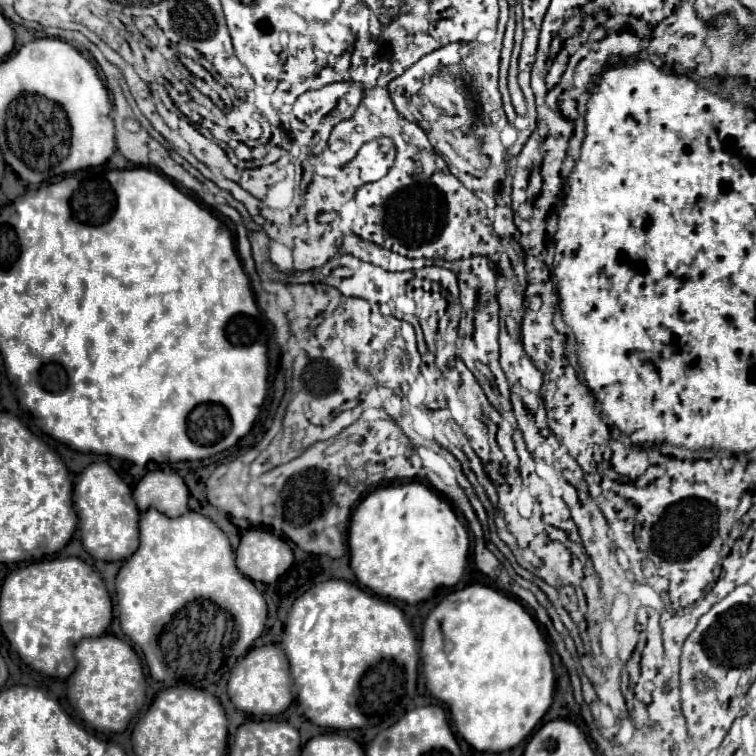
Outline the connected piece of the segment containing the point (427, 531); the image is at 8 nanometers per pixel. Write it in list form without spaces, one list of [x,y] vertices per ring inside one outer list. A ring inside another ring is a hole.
[[[422,483],[374,489],[358,503],[348,529],[350,567],[358,583],[368,587],[374,595],[384,595],[386,599],[404,601],[408,605],[426,601],[438,587],[454,587],[460,581],[468,561],[468,543],[468,531],[458,521],[450,503]]]

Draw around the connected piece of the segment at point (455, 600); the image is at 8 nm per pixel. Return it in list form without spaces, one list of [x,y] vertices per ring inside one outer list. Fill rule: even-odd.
[[[471,584],[450,593],[424,621],[422,673],[428,691],[448,705],[458,735],[476,751],[502,753],[522,743],[552,704],[556,678],[548,645],[534,617],[512,596],[492,587]]]

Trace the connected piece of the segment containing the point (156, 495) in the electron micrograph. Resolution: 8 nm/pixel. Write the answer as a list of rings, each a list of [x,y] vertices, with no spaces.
[[[152,471],[134,489],[140,511],[158,509],[168,517],[180,517],[188,511],[188,487],[178,473]]]

